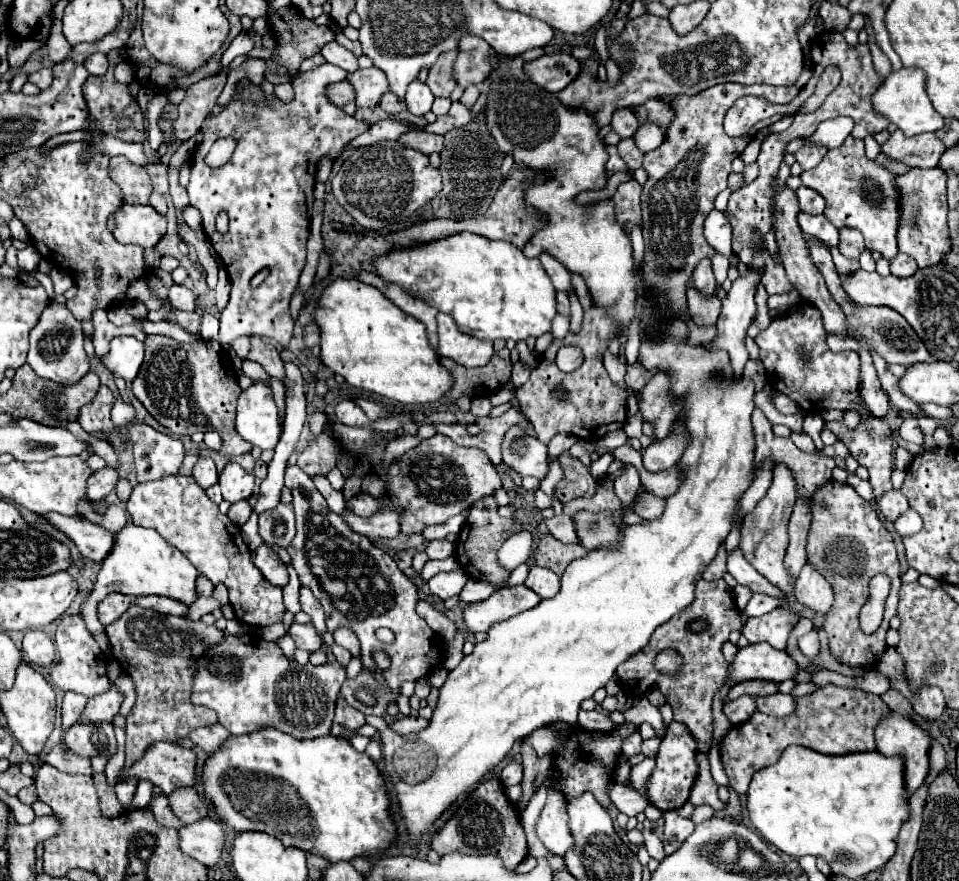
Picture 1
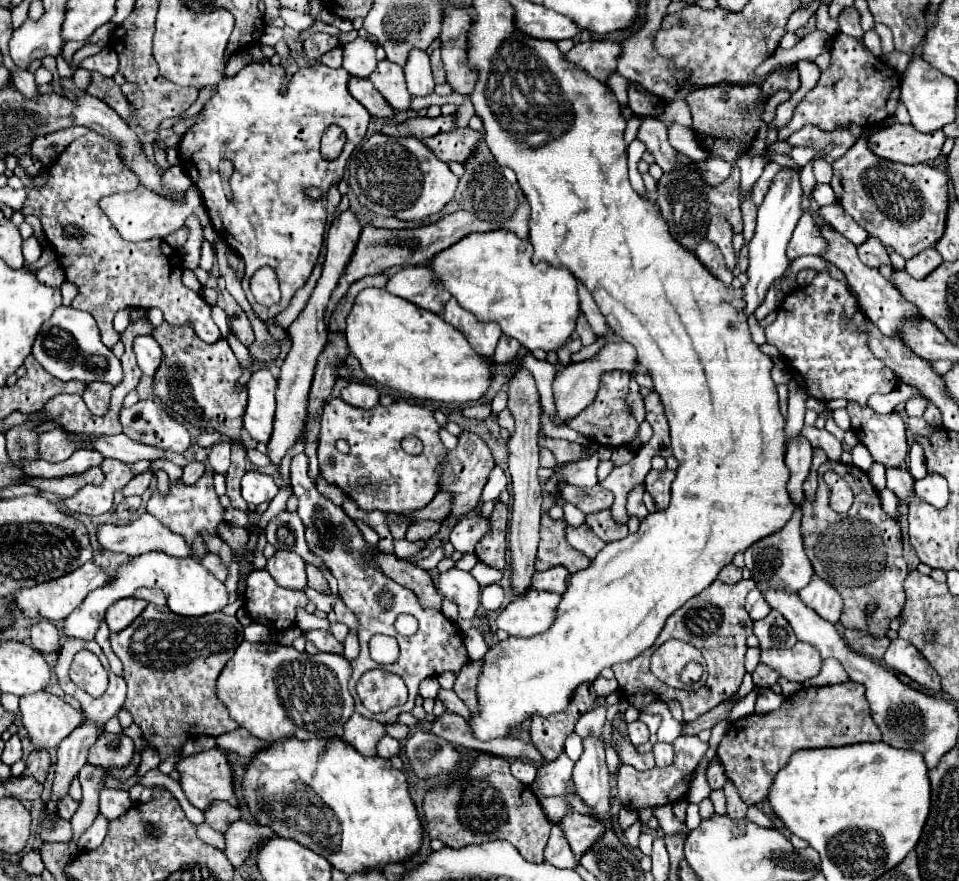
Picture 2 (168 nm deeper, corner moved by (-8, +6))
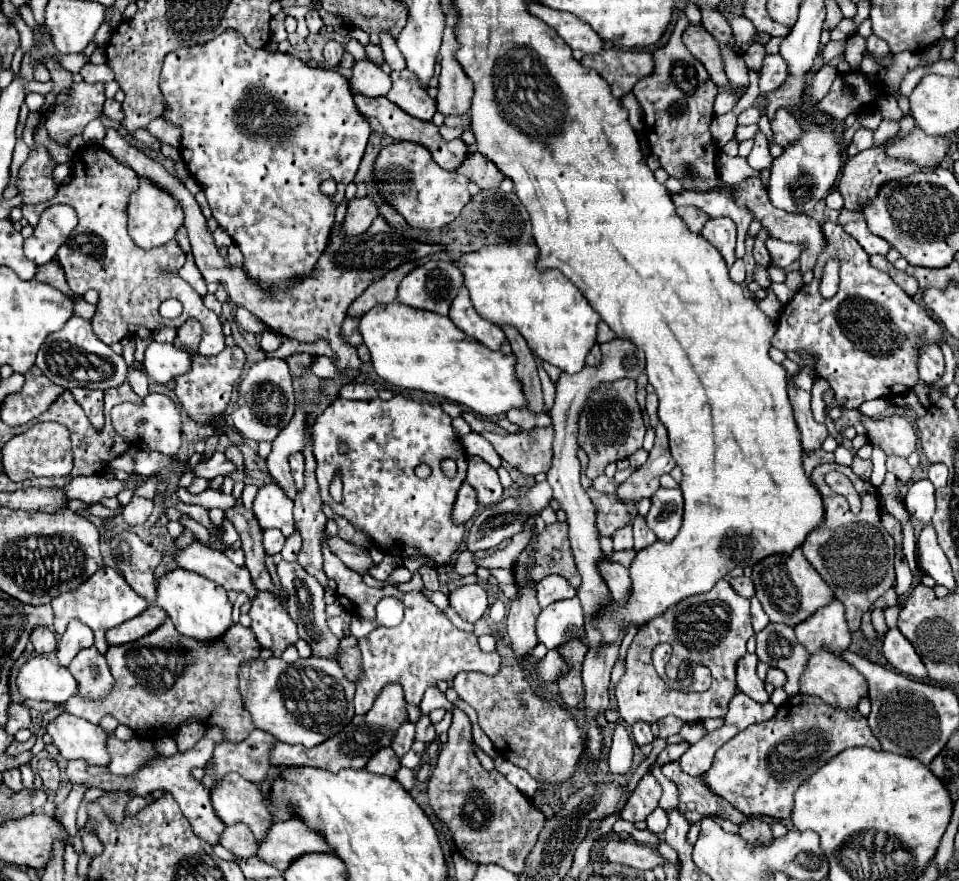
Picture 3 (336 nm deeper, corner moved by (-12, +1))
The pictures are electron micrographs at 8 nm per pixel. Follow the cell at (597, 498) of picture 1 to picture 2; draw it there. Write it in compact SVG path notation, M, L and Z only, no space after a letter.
M602 511L602 513L594 513L586 517L586 525L602 539L602 541L620 541L628 535L628 525L614 525L614 521L610 521L610 511Z

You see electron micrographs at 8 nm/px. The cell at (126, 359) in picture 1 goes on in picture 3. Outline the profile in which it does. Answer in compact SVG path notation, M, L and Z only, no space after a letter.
M150 342L144 352L144 372L158 384L166 384L174 376L186 374L188 370L190 356L184 350L174 348L174 344Z

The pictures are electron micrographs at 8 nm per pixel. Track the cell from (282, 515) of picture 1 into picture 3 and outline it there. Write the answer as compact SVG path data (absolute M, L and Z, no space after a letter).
M264 530L264 550L268 554L276 554L282 550L286 536L280 530Z

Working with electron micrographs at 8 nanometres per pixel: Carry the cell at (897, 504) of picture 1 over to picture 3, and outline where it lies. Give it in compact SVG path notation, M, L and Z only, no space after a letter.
M888 458L888 472L894 472L896 474L896 478L904 484L904 482L908 482L910 478L912 478L912 468L910 468L910 464L906 462L906 458Z

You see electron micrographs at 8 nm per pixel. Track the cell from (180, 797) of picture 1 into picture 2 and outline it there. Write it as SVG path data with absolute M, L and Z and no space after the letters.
M216 801L214 805L210 805L210 811L206 809L206 825L210 825L212 829L220 831L220 833L226 833L226 829L242 819L240 815L240 809L238 807L232 807L230 803L222 803L222 801Z

